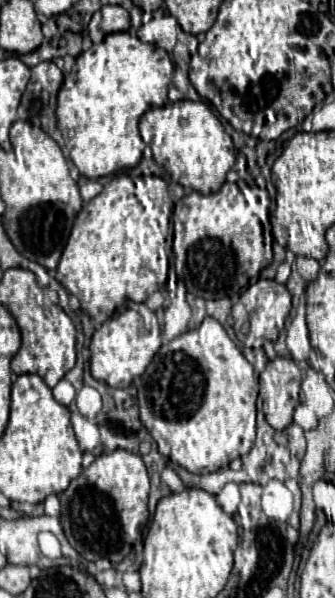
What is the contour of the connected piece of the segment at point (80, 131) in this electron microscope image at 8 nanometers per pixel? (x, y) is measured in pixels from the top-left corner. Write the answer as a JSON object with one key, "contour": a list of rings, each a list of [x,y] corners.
{"contour":[[[128,32],[108,34],[100,44],[94,44],[90,50],[82,52],[76,58],[75,67],[65,76],[60,88],[56,117],[64,146],[70,152],[70,160],[76,164],[82,176],[100,178],[138,166],[138,162],[142,160],[142,150],[146,146],[138,132],[138,120],[146,110],[169,103],[168,89],[172,74],[174,64],[166,50],[154,44],[146,44]]]}

